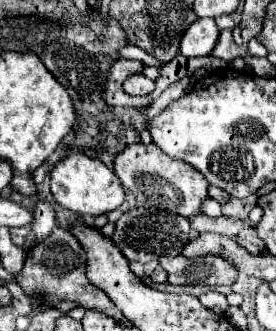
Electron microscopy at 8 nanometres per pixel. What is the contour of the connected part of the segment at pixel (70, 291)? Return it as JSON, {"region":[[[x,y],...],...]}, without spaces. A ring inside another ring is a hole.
{"region":[[[55,227],[51,237],[47,237],[43,243],[39,243],[39,247],[33,247],[27,253],[25,265],[23,265],[21,273],[17,273],[17,283],[25,291],[43,291],[45,293],[43,305],[55,307],[61,313],[67,313],[75,307],[99,309],[99,311],[113,307],[111,299],[99,287],[89,283],[85,269],[87,269],[87,255],[85,255],[85,249],[81,247],[81,243],[77,241],[77,237],[73,233],[69,233],[67,229]]]}

